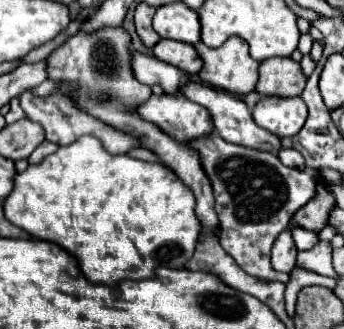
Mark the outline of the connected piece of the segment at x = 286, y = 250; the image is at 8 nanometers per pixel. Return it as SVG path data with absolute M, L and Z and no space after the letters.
M286 229L284 233L280 233L280 237L276 239L276 245L272 245L272 267L276 271L284 271L290 273L292 267L296 265L296 255L298 249L294 245L292 233Z

